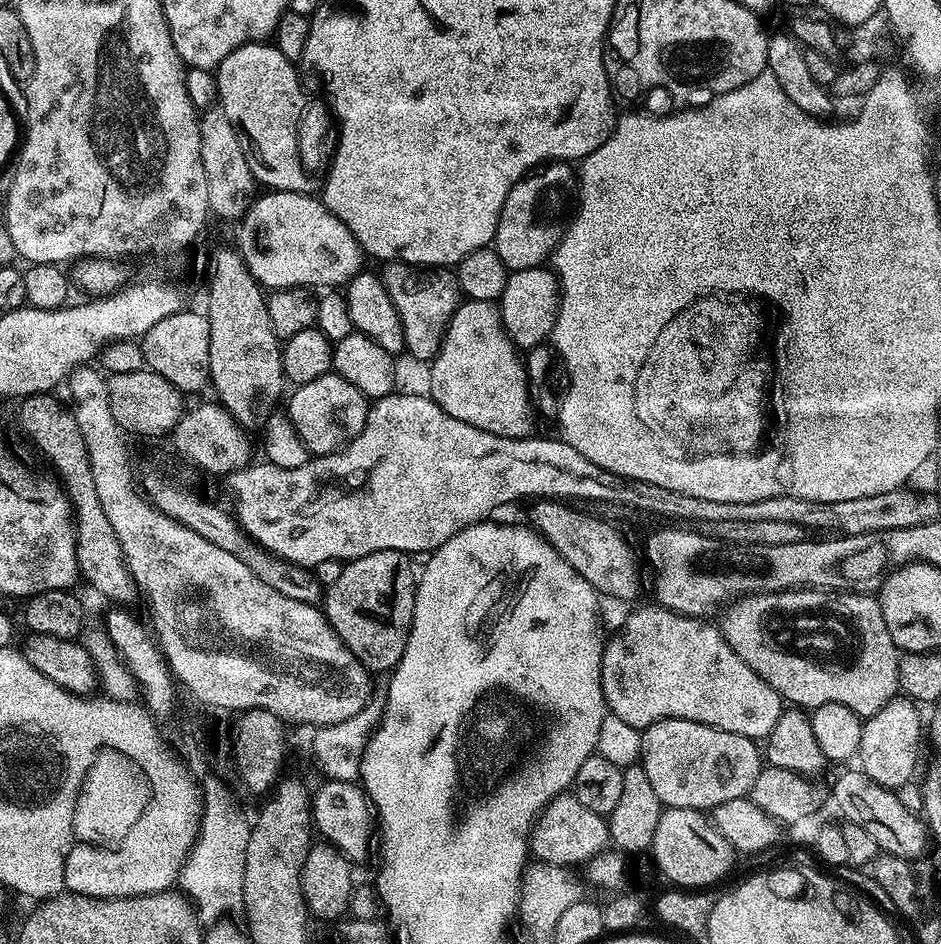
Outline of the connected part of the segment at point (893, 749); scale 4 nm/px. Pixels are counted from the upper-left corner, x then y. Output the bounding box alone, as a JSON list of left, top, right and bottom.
[859,698,920,790]

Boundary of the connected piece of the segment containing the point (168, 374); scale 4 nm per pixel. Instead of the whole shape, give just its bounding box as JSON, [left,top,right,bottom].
[138,310,210,394]

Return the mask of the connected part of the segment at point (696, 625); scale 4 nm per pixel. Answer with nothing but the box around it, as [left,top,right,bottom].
[600,606,782,741]

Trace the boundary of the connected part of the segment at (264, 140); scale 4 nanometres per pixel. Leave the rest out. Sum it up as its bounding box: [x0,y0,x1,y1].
[215,42,310,192]

